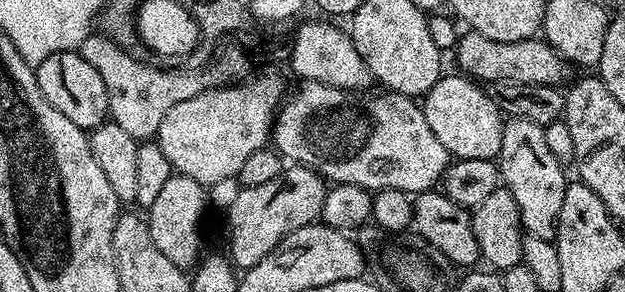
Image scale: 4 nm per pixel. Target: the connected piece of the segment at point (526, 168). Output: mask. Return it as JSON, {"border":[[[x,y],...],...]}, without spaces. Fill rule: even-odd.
{"border":[[[508,117],[503,124],[501,152],[497,159],[502,185],[513,192],[517,208],[521,212],[524,231],[533,236],[554,239],[555,225],[565,200],[565,188],[569,185],[565,167],[549,152],[545,145],[545,132],[533,120]]]}

